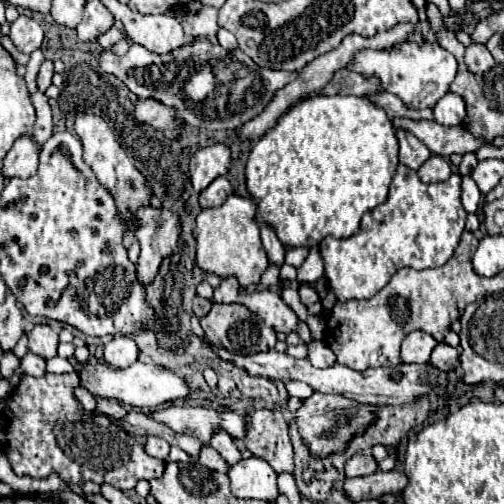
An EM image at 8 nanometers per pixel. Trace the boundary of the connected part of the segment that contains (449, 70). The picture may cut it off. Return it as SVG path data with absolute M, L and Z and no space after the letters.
M412 35L408 43L396 45L392 51L360 51L350 65L362 75L376 75L382 81L384 91L400 97L408 107L434 107L438 99L448 93L450 83L456 77L456 59L440 45L422 43L418 35Z

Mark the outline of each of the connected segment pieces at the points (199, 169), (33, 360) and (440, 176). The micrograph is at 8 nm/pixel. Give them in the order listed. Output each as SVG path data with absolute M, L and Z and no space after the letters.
M222 143L200 149L190 159L190 181L196 193L204 191L218 175L224 175L230 167L230 149Z
M26 353L22 359L20 359L20 367L14 371L14 375L8 379L12 387L16 387L22 379L22 375L32 375L32 377L42 377L46 373L46 361L40 359L38 355L34 353Z
M432 155L428 159L428 163L424 163L420 169L418 169L418 177L424 181L424 183L440 183L444 179L448 179L452 175L452 169L450 169L450 163L440 157L440 155Z

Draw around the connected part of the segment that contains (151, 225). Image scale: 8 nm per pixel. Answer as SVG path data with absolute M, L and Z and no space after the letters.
M142 205L136 211L138 227L136 239L140 241L140 259L138 259L138 275L140 283L150 283L158 273L164 255L170 255L176 249L180 223L178 217L170 211L156 209L152 205Z

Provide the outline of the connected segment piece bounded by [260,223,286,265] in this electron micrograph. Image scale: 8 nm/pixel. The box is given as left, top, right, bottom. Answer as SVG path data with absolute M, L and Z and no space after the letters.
M262 223L262 225L260 225L260 235L262 235L262 245L264 245L266 253L268 253L270 263L282 265L282 263L284 263L286 247L280 243L280 239L278 239L276 233L274 233L274 229L272 229L268 223Z

